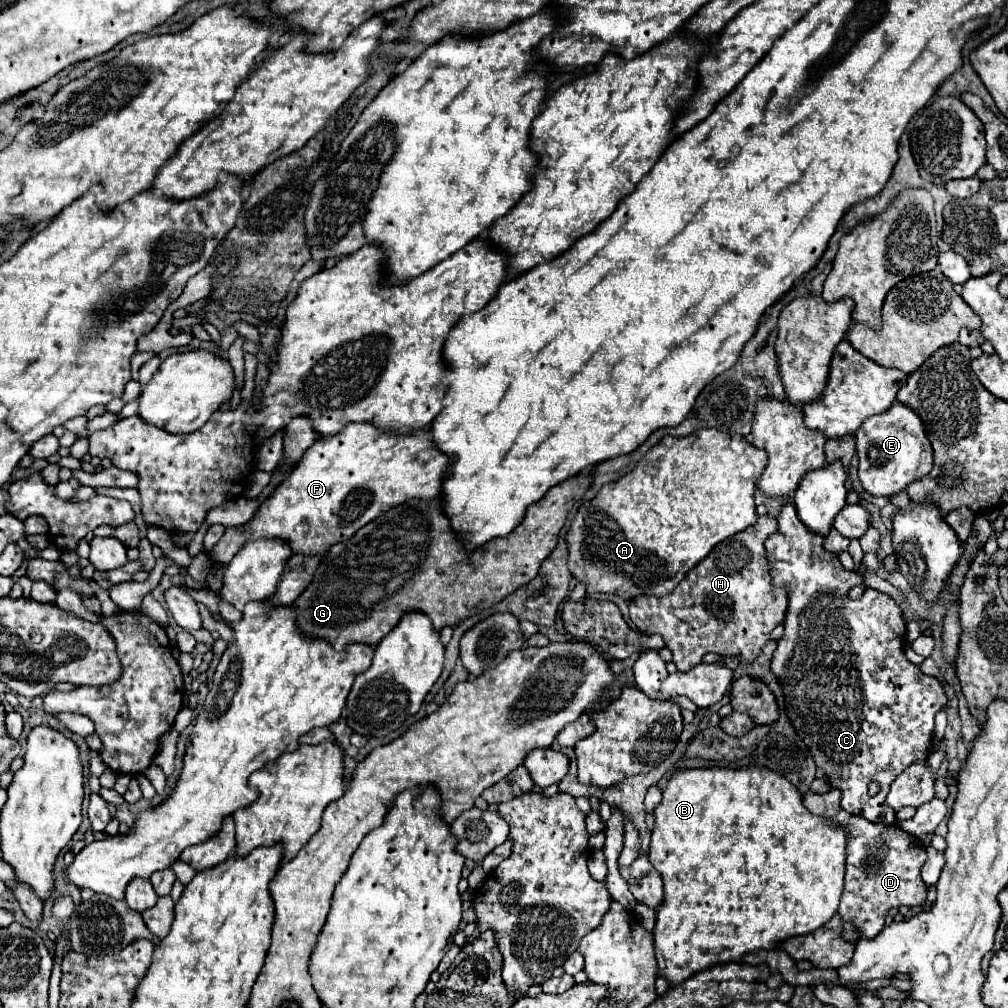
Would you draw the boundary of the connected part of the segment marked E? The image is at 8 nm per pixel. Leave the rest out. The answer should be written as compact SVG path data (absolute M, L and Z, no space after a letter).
M893 403L893 407L881 415L875 415L863 423L857 441L859 455L859 479L867 493L875 497L893 497L897 493L907 491L907 487L923 479L933 469L933 449L925 435L921 419L901 403Z

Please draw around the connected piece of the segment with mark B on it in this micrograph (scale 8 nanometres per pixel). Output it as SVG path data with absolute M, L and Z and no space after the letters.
M743 767L743 769L685 769L677 771L667 787L663 789L663 801L655 807L655 829L651 833L651 849L649 849L651 865L663 877L663 903L657 907L657 923L653 929L655 937L655 959L659 977L667 979L669 985L679 985L687 979L687 975L707 969L709 965L717 965L719 961L743 961L747 953L759 949L777 949L785 939L807 935L819 927L823 927L837 911L839 899L843 893L843 877L845 877L845 831L837 825L827 823L827 819L813 815L801 801L799 791L791 785L783 775L773 773L765 767Z

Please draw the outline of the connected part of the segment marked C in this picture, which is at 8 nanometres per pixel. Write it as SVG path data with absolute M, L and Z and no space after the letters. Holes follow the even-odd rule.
M793 503L783 505L779 517L779 529L765 541L767 559L771 567L773 587L785 589L789 607L785 613L785 633L777 641L777 649L773 653L771 671L777 675L779 685L783 687L785 697L785 713L795 727L801 741L809 747L817 767L821 767L831 783L831 787L841 791L841 807L847 813L855 813L865 817L867 821L893 825L897 821L895 811L883 803L889 783L895 781L909 765L923 763L933 745L933 721L937 711L947 703L947 695L943 685L929 675L923 675L921 669L907 661L903 645L905 645L905 621L899 605L885 593L865 587L863 597L857 601L837 599L837 615L841 613L843 635L829 635L825 627L829 625L829 615L815 613L813 603L821 595L847 595L851 587L863 585L863 575L857 571L847 571L837 555L831 555L823 547L823 539L819 535L811 535L807 527L799 523L795 515ZM869 783L877 783L881 787L879 797L871 797L867 793Z

